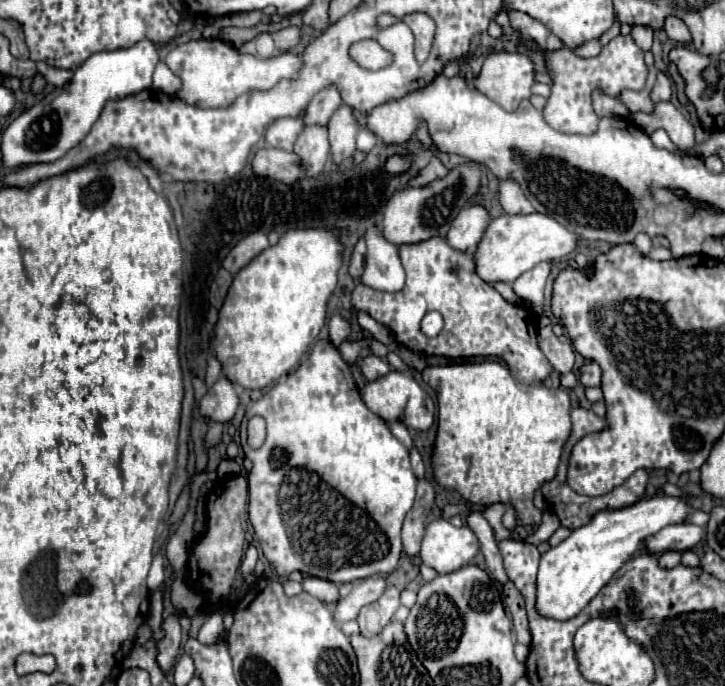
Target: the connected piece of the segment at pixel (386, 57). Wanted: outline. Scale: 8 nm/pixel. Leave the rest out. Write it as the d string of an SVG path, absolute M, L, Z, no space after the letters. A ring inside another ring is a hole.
M366 39L356 45L352 45L350 55L366 69L370 69L370 64L390 64L392 63L392 54L384 51L376 41Z

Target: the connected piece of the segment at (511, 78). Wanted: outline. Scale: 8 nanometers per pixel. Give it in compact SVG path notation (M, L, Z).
M522 53L488 55L474 87L496 101L506 111L516 111L522 99L530 97L530 87L536 83L534 63Z

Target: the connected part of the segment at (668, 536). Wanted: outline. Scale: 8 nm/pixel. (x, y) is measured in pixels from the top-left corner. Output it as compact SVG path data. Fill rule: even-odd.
M680 523L680 525L668 525L656 535L648 537L646 549L650 553L664 553L664 551L688 551L700 543L704 537L704 527L692 525L692 523Z

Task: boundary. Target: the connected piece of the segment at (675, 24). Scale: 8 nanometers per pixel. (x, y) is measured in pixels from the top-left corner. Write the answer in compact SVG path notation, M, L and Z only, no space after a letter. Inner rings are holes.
M668 15L668 19L664 21L664 31L676 43L690 43L690 39L692 39L686 23L682 19L678 19L676 15Z

